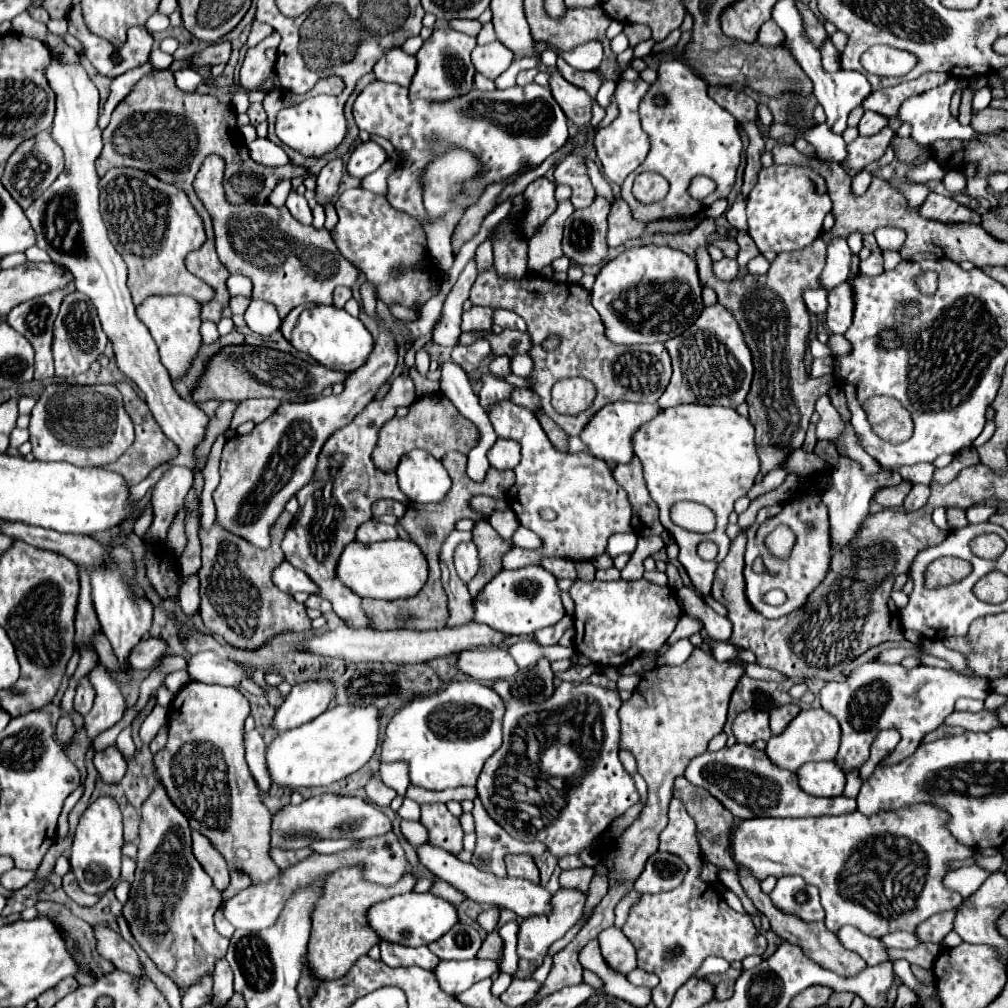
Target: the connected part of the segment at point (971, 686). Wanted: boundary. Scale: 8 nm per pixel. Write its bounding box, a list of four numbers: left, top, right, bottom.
[819,659,991,771]

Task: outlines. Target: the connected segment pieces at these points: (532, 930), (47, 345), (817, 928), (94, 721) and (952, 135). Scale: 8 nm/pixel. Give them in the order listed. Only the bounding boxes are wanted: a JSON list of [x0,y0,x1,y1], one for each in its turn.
[[517,889,587,979],[7,289,67,379],[739,871,867,977],[85,661,126,739],[899,77,977,145]]

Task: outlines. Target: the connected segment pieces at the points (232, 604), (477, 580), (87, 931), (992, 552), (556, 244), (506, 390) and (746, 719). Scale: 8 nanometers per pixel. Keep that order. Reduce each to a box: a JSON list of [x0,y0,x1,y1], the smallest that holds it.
[[199,511,311,649],[467,521,513,595],[35,901,115,985],[971,533,1005,559],[529,201,573,273],[479,375,515,411],[731,709,771,745]]

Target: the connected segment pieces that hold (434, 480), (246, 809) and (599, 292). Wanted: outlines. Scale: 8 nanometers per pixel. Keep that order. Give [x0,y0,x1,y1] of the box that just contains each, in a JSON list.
[[395,449,451,503],[155,681,281,883],[591,245,703,345]]

